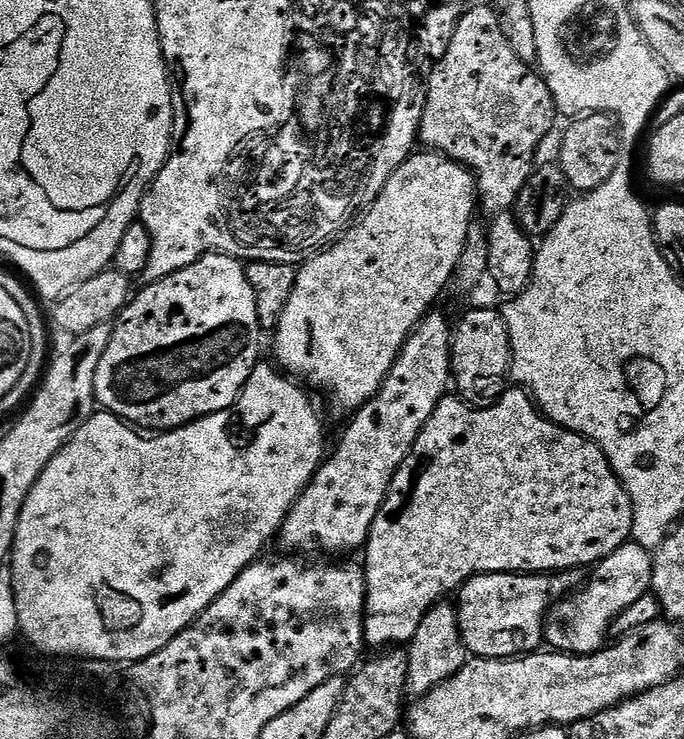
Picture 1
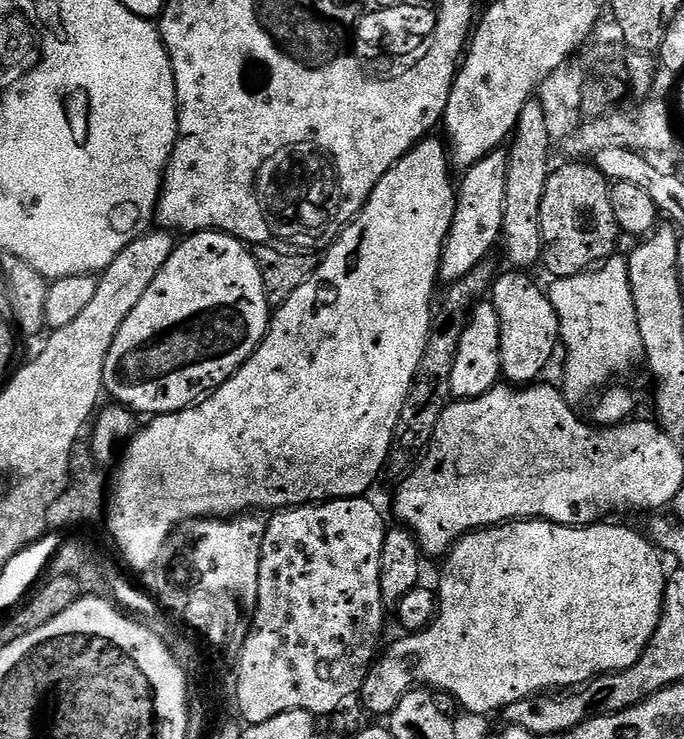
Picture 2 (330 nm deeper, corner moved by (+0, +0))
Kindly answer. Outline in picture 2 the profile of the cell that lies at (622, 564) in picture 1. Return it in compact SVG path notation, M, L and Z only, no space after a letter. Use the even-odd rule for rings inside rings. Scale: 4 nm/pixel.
M514 520L511 524L497 524L495 528L482 528L463 536L443 561L445 564L444 573L440 576L440 592L438 588L438 607L432 623L422 632L401 635L401 640L394 641L392 649L388 653L385 651L369 670L366 682L358 693L358 700L364 703L365 710L381 718L387 717L406 693L427 686L437 692L447 692L463 711L465 708L476 716L488 716L491 712L499 713L509 708L522 698L548 694L553 690L572 690L607 672L621 672L634 666L634 662L642 658L654 630L660 624L660 616L664 613L666 571L660 561L661 553L647 535L639 536L632 528L608 523L612 522L567 528L564 524L552 524L549 520Z

